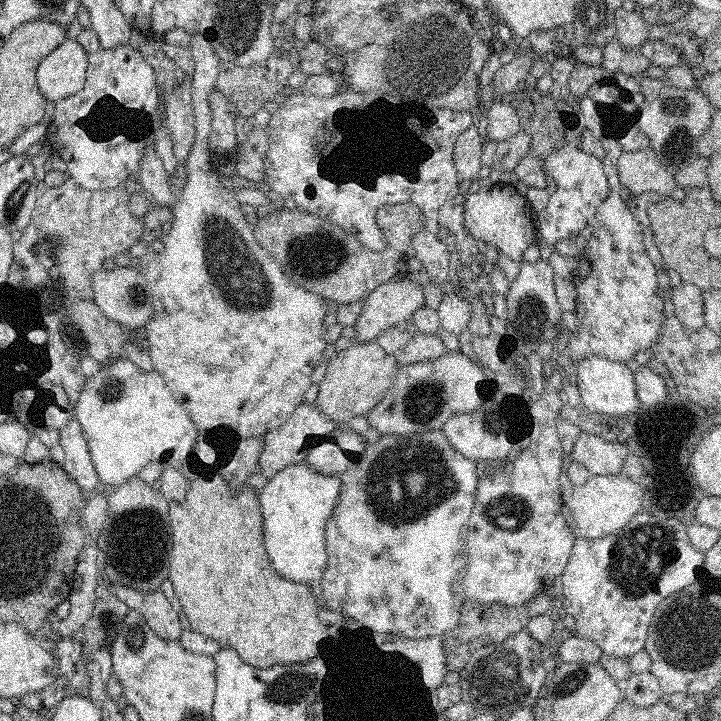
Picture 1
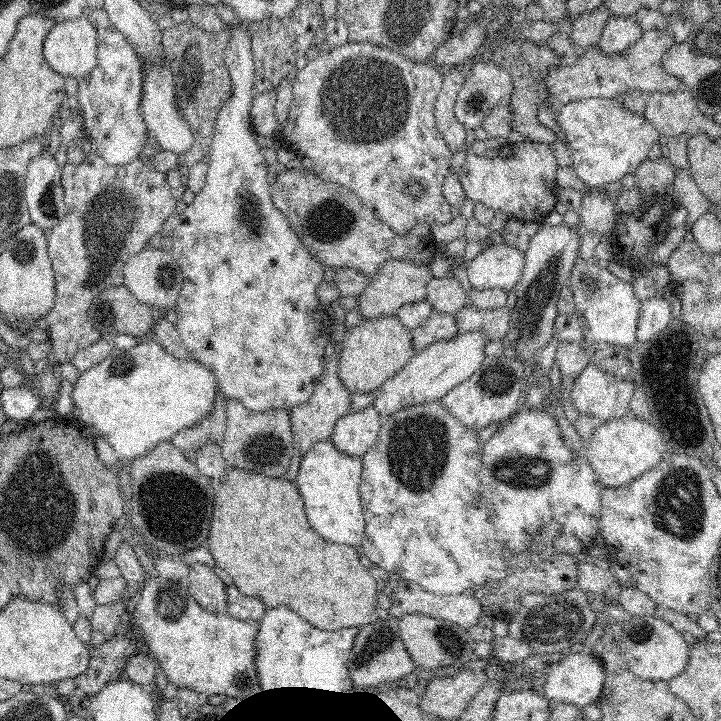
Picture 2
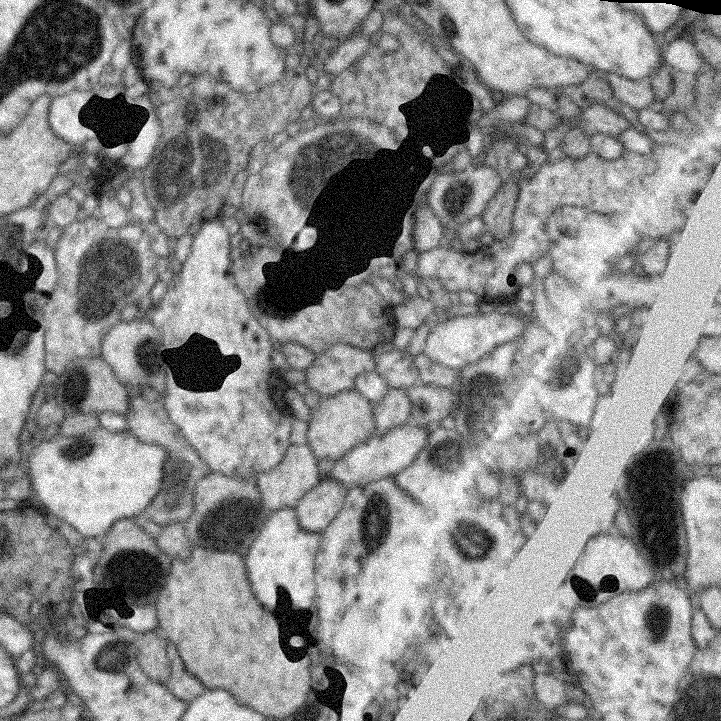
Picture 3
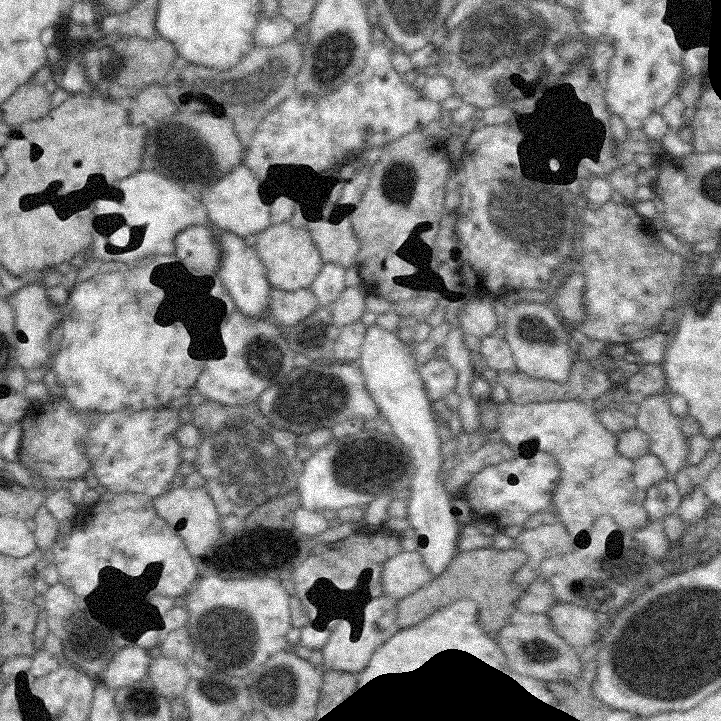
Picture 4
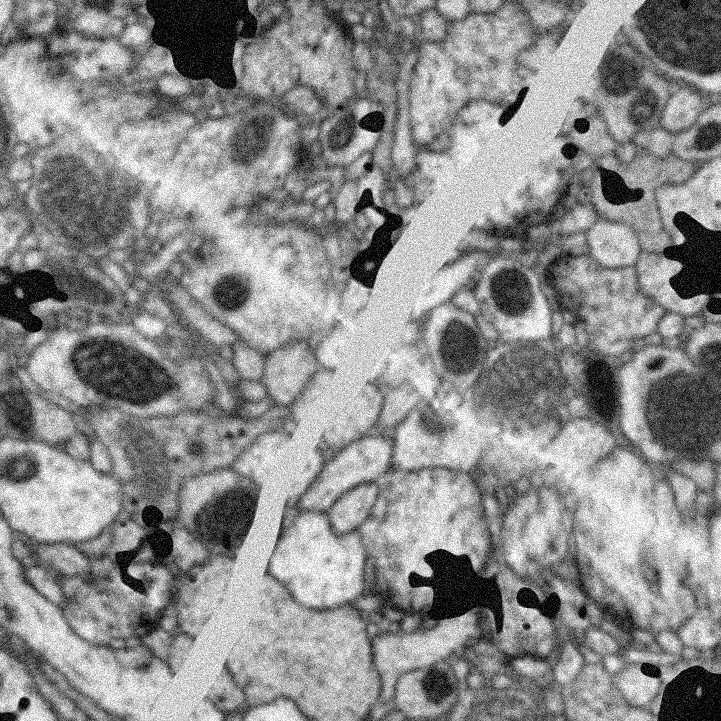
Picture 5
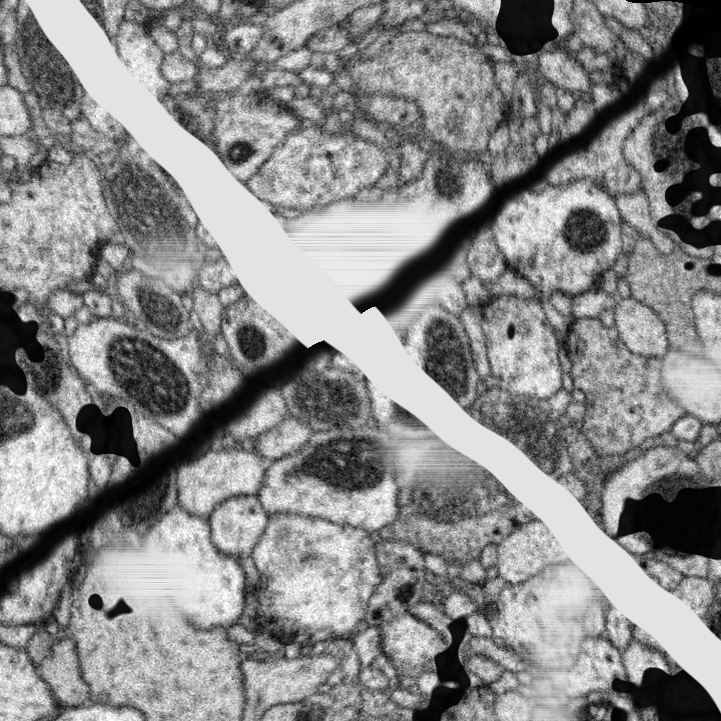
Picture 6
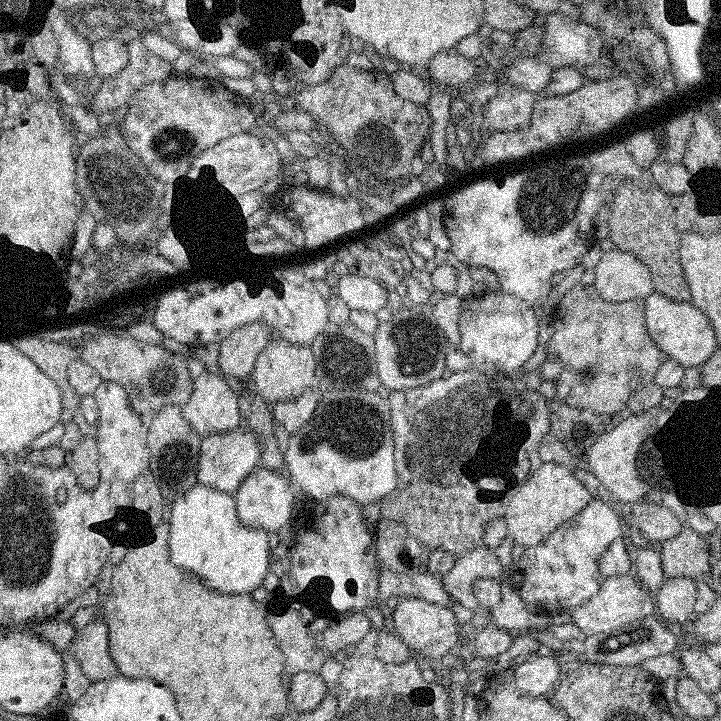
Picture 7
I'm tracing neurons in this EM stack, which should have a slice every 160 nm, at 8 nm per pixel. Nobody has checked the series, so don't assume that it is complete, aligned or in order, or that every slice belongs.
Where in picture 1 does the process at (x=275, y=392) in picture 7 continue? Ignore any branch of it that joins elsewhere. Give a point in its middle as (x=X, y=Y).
(x=359, y=378)

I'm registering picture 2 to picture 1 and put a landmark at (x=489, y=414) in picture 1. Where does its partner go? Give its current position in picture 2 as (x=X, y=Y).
(x=506, y=375)

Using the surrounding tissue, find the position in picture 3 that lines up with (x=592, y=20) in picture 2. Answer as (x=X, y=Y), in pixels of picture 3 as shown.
(x=589, y=139)

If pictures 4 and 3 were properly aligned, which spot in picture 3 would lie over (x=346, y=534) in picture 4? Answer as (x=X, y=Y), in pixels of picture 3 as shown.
(x=614, y=378)

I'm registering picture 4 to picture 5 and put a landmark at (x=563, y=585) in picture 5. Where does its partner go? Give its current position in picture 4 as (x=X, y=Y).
(x=91, y=477)

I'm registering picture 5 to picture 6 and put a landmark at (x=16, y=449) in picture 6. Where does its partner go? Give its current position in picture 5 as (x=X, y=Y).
(x=12, y=487)

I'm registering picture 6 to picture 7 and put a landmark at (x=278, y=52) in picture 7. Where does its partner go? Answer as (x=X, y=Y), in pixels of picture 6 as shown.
(x=334, y=41)

